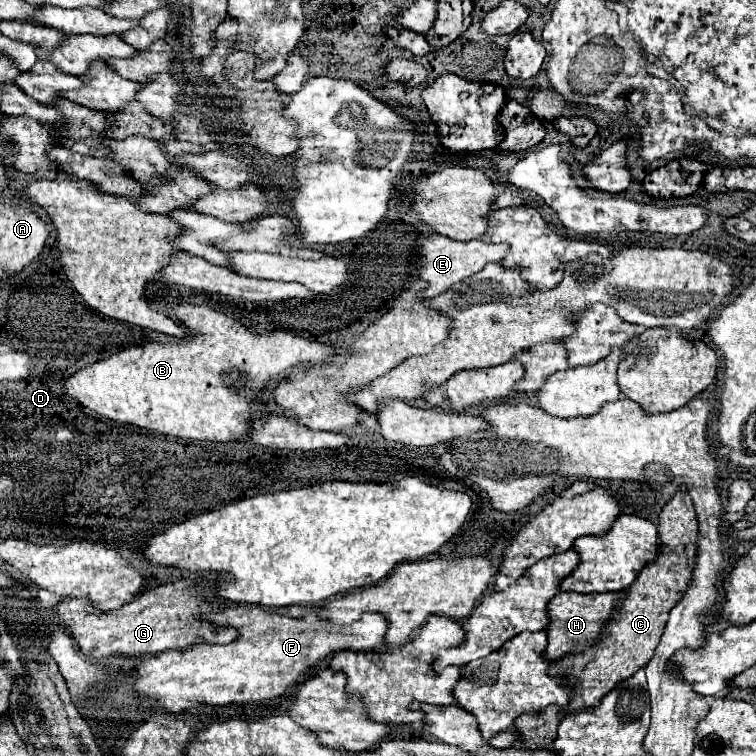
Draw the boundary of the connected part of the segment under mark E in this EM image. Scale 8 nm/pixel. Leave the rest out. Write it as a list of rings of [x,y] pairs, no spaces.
[[[433,234],[423,240],[421,244],[421,260],[419,270],[421,278],[429,282],[429,288],[423,292],[423,298],[435,298],[441,292],[449,290],[453,284],[463,282],[465,278],[479,272],[487,262],[501,262],[505,254],[509,252],[509,246],[505,244],[493,244],[489,240],[469,240],[469,242],[457,242],[451,238],[445,238],[443,234]]]

